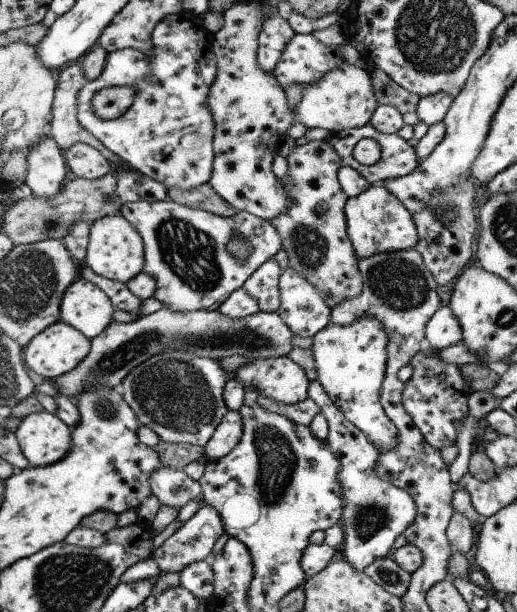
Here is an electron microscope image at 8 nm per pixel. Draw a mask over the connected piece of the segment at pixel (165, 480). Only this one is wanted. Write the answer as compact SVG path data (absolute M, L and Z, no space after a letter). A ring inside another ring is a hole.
M156 469L151 474L150 486L160 505L176 507L177 510L187 502L201 500L202 497L200 482L192 480L183 470Z

